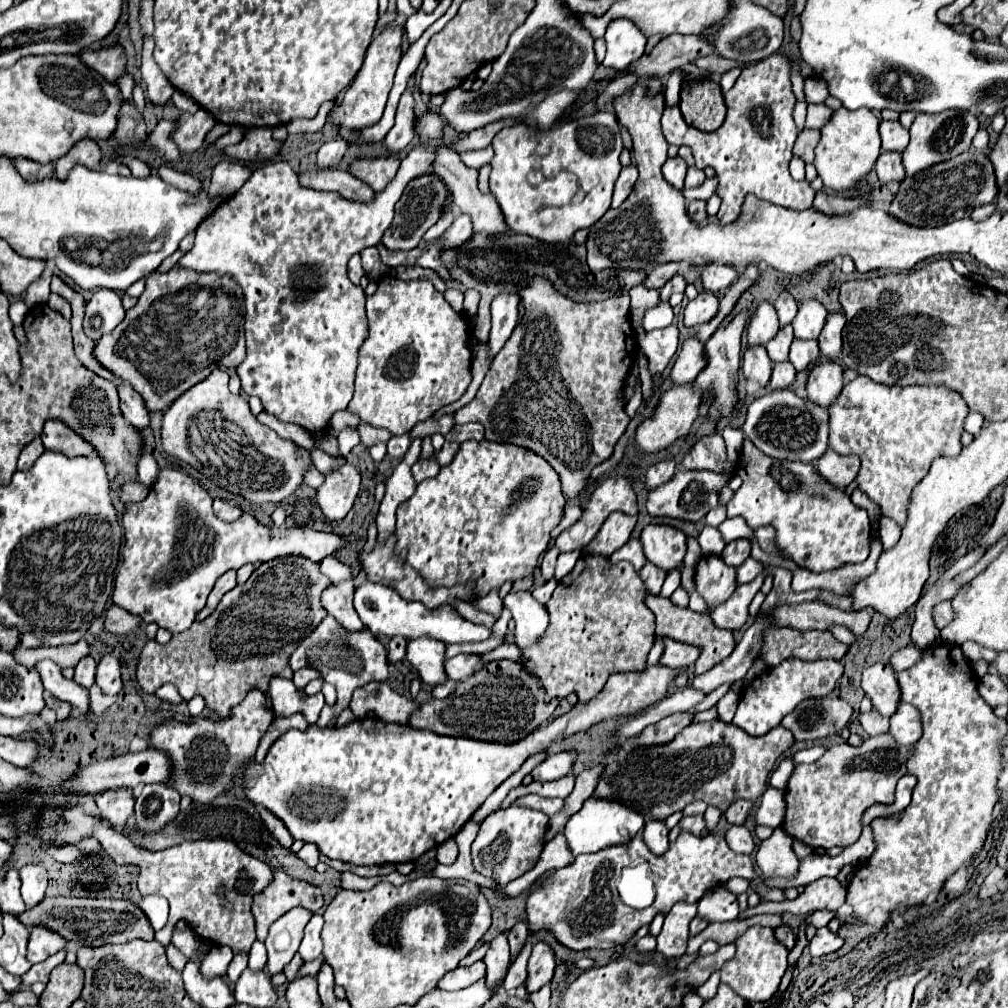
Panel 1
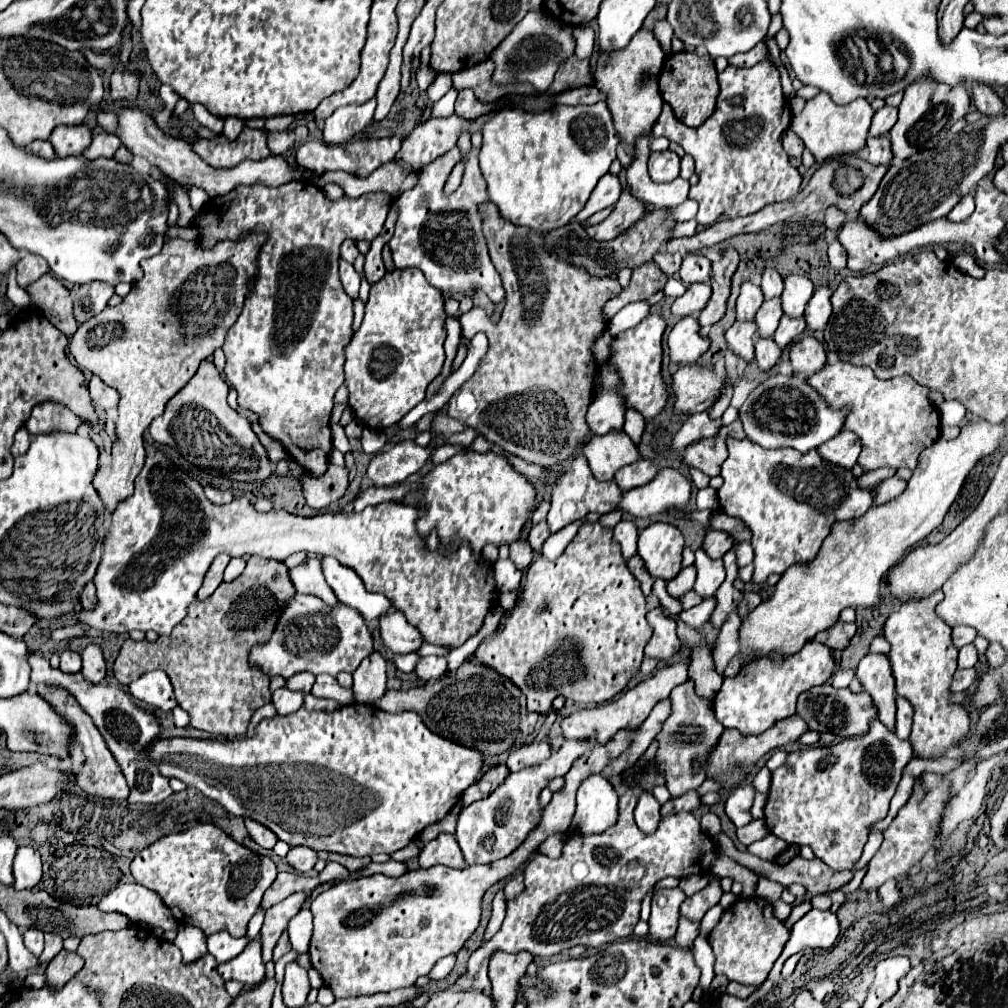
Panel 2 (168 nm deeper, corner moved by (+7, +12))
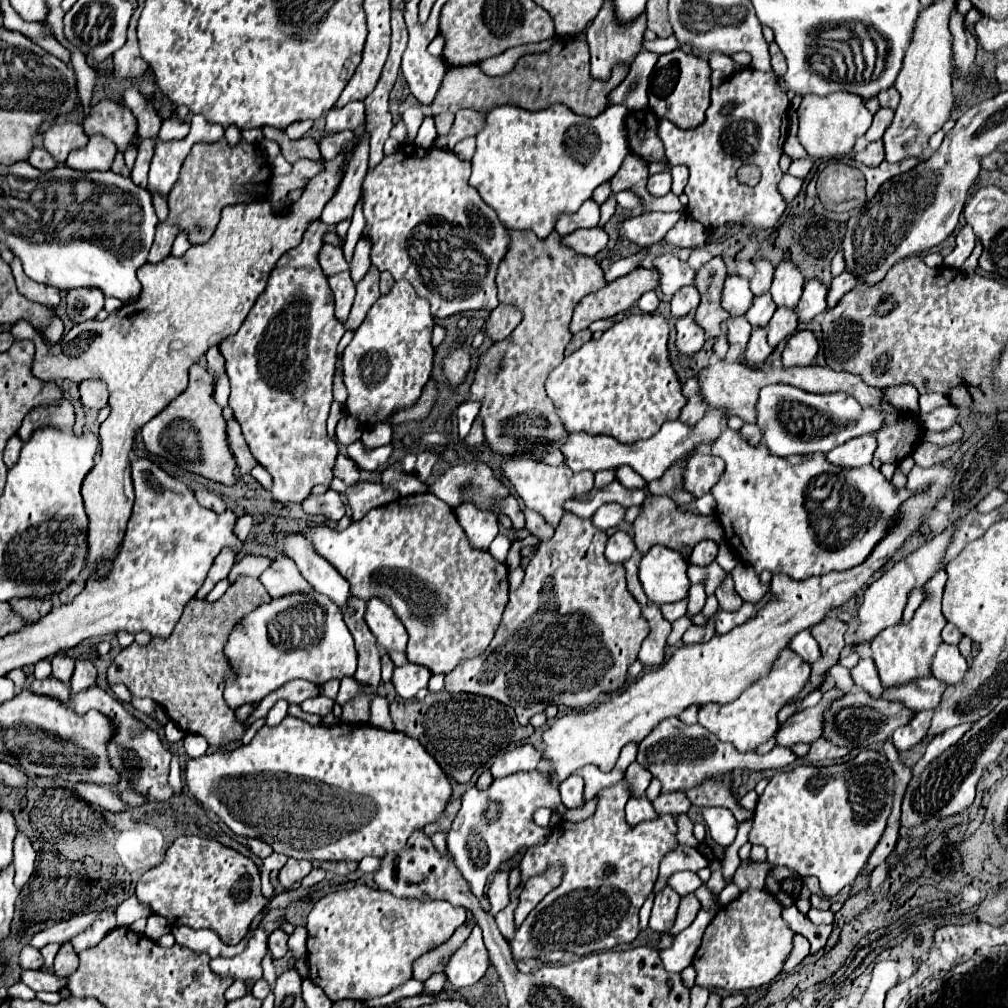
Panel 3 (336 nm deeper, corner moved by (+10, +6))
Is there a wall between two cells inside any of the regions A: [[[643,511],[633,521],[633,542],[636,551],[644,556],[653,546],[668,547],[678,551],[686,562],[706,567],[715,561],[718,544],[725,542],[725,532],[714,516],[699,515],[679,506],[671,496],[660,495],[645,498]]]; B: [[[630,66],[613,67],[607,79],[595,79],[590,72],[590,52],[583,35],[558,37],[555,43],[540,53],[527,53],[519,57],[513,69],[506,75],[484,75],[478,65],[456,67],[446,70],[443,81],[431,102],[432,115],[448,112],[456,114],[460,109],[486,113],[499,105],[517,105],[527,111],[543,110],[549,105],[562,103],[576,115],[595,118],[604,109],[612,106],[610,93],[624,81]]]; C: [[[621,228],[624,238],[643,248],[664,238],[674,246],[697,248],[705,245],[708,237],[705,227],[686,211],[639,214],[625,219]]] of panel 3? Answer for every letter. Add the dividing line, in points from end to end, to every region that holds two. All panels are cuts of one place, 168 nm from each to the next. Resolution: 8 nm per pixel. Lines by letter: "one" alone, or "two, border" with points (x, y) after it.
A: two, border (718, 543), (709, 539), (701, 540), (691, 550), (689, 562)
B: one
C: two, border (683, 213), (666, 233), (665, 238)

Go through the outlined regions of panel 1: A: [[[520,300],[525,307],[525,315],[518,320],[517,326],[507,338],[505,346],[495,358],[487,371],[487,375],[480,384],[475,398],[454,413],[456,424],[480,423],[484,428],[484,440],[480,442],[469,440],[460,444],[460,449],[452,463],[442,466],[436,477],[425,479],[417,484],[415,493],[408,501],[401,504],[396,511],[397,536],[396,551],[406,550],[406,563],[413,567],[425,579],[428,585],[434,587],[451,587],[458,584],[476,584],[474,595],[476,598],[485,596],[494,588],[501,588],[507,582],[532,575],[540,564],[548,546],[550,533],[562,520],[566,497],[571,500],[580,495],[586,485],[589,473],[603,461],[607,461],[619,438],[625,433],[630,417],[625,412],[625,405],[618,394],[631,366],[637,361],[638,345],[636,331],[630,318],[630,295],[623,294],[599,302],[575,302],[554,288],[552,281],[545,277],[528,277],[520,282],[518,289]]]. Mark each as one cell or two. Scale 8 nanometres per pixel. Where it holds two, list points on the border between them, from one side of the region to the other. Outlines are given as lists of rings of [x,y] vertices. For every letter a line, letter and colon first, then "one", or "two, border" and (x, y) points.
A: two, border (484, 440), (516, 444), (540, 456), (557, 473), (562, 492), (566, 496)

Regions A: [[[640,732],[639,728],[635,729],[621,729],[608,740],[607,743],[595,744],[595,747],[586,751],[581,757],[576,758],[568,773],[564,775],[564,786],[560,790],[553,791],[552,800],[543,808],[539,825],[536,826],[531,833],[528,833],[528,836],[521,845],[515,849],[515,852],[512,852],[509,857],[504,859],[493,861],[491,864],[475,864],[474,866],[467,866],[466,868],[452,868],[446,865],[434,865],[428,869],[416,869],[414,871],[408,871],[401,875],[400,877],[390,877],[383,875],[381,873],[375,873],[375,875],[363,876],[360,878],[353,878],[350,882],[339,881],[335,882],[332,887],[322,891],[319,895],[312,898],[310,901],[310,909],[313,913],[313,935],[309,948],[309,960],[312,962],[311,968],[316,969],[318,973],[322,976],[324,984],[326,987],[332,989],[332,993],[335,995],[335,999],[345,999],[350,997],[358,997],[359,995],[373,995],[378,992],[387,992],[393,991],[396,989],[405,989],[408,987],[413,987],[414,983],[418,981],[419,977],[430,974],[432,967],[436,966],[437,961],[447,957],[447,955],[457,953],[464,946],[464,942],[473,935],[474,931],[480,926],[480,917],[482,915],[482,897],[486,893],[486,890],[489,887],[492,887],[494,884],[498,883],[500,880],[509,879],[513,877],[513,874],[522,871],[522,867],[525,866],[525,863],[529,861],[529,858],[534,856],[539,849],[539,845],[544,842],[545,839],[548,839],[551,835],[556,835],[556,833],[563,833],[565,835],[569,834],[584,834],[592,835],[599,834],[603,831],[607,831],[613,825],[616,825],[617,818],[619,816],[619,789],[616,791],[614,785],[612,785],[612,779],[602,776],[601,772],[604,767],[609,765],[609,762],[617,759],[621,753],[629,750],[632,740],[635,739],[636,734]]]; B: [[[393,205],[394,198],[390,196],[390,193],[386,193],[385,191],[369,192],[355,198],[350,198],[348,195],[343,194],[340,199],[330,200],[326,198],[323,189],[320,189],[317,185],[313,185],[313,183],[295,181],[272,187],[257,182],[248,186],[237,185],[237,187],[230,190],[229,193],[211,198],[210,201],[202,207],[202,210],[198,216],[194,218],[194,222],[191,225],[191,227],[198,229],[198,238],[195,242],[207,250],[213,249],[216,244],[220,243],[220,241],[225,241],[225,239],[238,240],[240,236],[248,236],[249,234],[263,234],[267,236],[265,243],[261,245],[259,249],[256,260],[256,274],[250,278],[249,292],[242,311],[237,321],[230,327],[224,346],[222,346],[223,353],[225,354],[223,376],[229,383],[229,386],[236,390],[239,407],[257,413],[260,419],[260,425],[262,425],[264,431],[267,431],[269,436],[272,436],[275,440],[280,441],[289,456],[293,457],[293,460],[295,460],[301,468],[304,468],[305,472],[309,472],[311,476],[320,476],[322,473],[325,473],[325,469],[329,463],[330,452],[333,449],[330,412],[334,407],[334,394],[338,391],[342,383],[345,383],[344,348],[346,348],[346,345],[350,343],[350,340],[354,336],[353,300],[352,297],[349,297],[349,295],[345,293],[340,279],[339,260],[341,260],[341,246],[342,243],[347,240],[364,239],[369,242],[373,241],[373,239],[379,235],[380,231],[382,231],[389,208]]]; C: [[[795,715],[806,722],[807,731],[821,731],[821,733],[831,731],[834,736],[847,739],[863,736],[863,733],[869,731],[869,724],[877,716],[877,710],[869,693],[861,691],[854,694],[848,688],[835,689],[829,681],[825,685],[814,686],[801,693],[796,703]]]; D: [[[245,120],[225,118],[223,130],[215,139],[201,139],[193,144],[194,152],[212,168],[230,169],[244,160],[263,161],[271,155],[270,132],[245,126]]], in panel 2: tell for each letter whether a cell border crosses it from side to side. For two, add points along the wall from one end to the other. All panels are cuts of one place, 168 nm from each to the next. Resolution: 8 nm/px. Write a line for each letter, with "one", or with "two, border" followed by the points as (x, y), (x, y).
A: two, border (600, 774), (592, 773), (577, 787), (574, 812), (567, 828), (567, 834)
B: one
C: one
D: two, border (245, 126), (234, 139), (228, 139), (221, 134)

